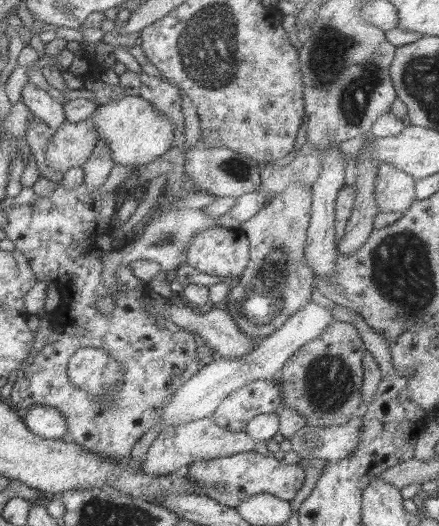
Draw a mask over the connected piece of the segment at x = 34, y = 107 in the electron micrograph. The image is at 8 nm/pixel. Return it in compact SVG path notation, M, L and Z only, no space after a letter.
M27 82L21 92L22 103L37 118L57 130L66 122L63 105L35 82Z

